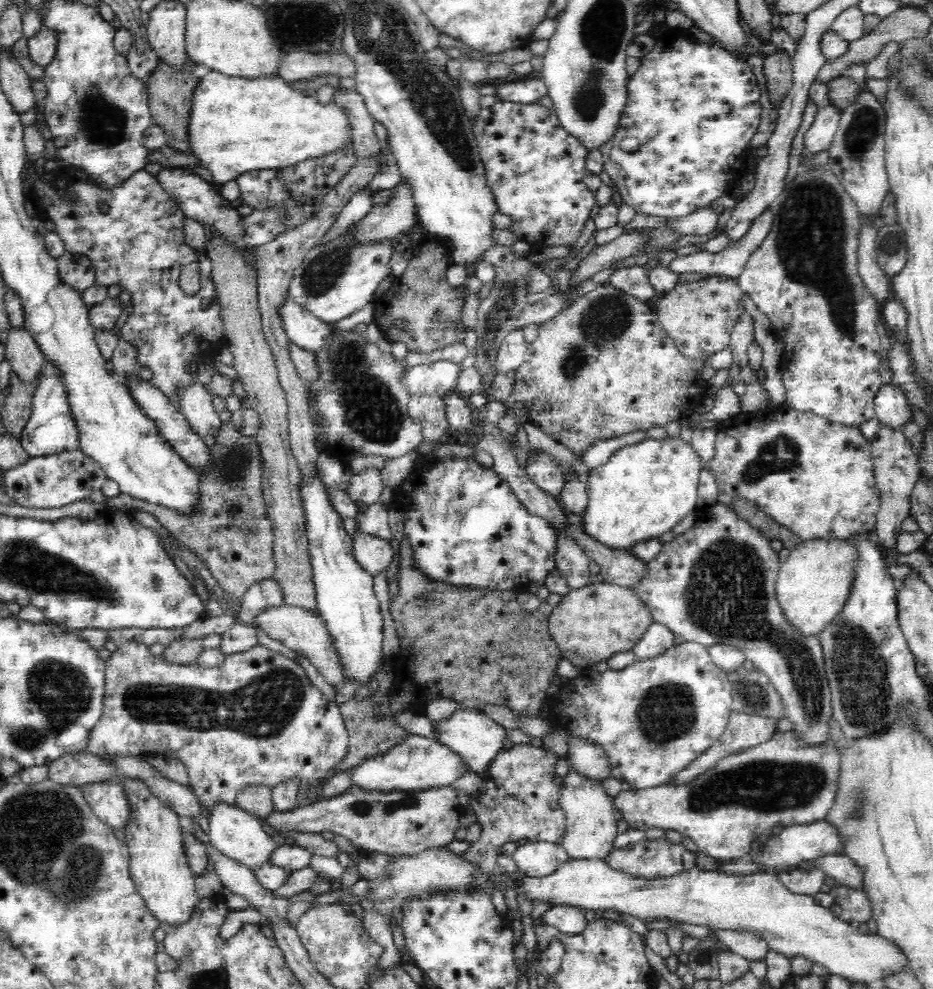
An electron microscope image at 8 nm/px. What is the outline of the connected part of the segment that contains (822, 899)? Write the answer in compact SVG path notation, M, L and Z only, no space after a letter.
M837 884L837 887L828 892L817 892L813 895L815 900L828 907L832 904L839 905L850 912L850 918L856 922L868 922L872 918L872 909L870 908L870 901L866 893L857 888L850 888L843 884Z

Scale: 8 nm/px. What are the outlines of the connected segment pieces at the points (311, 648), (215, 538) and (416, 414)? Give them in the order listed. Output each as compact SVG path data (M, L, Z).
M283 603L281 606L260 610L256 614L255 623L262 630L265 630L272 640L280 640L290 650L294 650L299 656L305 657L333 688L343 680L342 668L336 651L332 647L332 637L328 635L326 623L319 613L306 611L299 607L290 607Z
M230 420L220 422L213 437L216 444L206 446L210 455L208 464L198 468L190 466L198 475L198 502L190 512L178 512L175 508L150 504L122 493L106 498L104 503L107 511L141 510L152 514L170 536L203 562L223 591L225 612L233 614L239 610L244 594L256 580L273 578L274 534L263 499L263 460L256 435L244 436Z
M408 393L408 410L413 421L421 424L426 440L439 440L446 433L449 422L442 397Z

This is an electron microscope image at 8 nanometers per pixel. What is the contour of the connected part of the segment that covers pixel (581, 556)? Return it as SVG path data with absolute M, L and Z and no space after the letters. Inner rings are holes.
M558 532L558 550L555 555L555 568L568 583L568 588L577 590L589 586L590 582L590 561L582 548L576 544L570 536Z

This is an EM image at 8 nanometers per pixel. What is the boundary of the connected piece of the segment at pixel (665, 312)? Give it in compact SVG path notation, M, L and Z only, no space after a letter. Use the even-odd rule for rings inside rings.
M723 276L692 279L662 294L654 303L654 311L660 325L684 356L708 362L714 352L729 346L731 332L744 312L742 294L736 279Z

